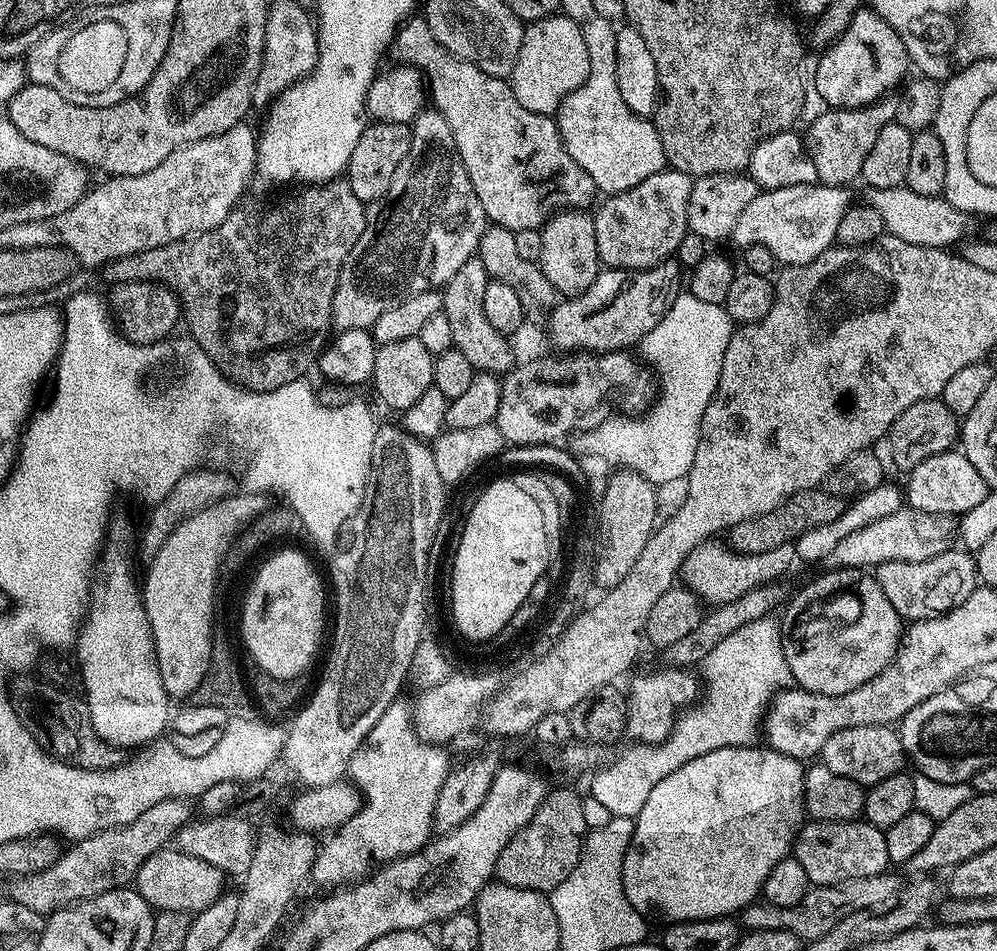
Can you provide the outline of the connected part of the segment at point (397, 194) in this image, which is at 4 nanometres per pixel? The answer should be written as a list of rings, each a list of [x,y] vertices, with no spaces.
[[[425,110],[416,113],[410,127],[410,150],[406,158],[402,158],[402,166],[394,170],[392,185],[382,204],[385,212],[380,216],[380,225],[377,226],[372,241],[371,236],[367,241],[369,244],[364,257],[357,264],[345,264],[340,271],[338,286],[332,299],[332,322],[337,329],[371,329],[378,314],[386,314],[386,310],[406,302],[406,298],[443,289],[462,267],[462,262],[477,255],[484,229],[489,227],[488,215],[482,210],[482,202],[478,202],[478,194],[474,194],[474,186],[470,186],[466,166],[460,161],[450,122],[446,122],[440,112]]]

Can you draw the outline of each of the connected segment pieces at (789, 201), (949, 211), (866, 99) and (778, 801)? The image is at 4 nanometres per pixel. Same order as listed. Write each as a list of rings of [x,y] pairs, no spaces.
[[[819,182],[757,191],[754,202],[750,202],[738,222],[734,222],[731,243],[736,243],[740,250],[766,246],[784,266],[814,262],[818,254],[837,243],[836,231],[842,211],[840,192],[839,187]]]
[[[906,186],[875,190],[871,195],[870,203],[878,210],[878,214],[882,214],[887,235],[902,238],[902,242],[948,250],[979,233],[976,231],[979,230],[981,221],[975,215],[958,210],[958,206],[950,206],[943,195],[914,194],[914,190]]]
[[[867,6],[857,10],[844,33],[827,45],[819,57],[818,91],[826,98],[829,108],[861,108],[872,104],[891,93],[909,75],[910,69],[908,51],[894,26]]]
[[[745,746],[742,748],[723,748],[710,750],[710,754],[702,754],[702,758],[694,758],[694,762],[686,762],[686,766],[678,766],[674,774],[666,774],[654,790],[650,790],[650,798],[642,806],[636,817],[636,829],[624,859],[624,893],[630,898],[630,906],[638,910],[645,918],[661,916],[664,922],[677,920],[718,920],[732,918],[744,911],[749,904],[757,903],[764,891],[764,879],[778,862],[789,859],[796,842],[796,833],[800,831],[806,820],[804,811],[804,773],[805,765],[786,754],[776,752],[767,746]]]

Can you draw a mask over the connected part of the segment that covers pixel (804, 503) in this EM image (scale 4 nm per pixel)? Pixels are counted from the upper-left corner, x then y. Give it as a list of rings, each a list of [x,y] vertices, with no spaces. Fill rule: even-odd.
[[[827,487],[807,488],[804,492],[795,492],[789,500],[783,500],[774,510],[743,520],[729,528],[726,544],[733,552],[766,554],[766,550],[774,550],[778,546],[799,540],[802,534],[806,534],[806,530],[814,530],[814,526],[826,526],[826,522],[834,522],[834,518],[838,518],[845,507],[845,497],[830,494]]]

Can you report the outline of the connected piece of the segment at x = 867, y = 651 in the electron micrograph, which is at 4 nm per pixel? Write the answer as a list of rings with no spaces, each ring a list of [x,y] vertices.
[[[858,568],[831,571],[810,581],[793,600],[791,597],[787,601],[786,608],[792,612],[812,612],[827,596],[852,595],[860,603],[856,617],[837,628],[816,628],[812,636],[802,633],[800,648],[785,647],[784,657],[793,681],[807,692],[850,694],[850,690],[858,690],[858,686],[870,682],[870,678],[878,675],[896,657],[902,643],[902,618],[894,606],[890,606],[886,594],[882,594],[882,586],[878,586],[875,575],[862,574]]]

